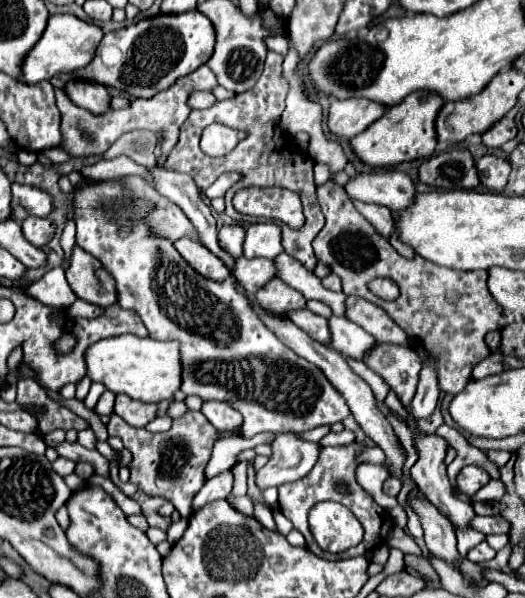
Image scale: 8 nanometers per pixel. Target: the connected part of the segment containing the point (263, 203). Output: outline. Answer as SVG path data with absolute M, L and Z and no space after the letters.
M284 188L242 190L234 196L234 208L242 214L274 218L293 229L299 229L304 222L300 196Z

